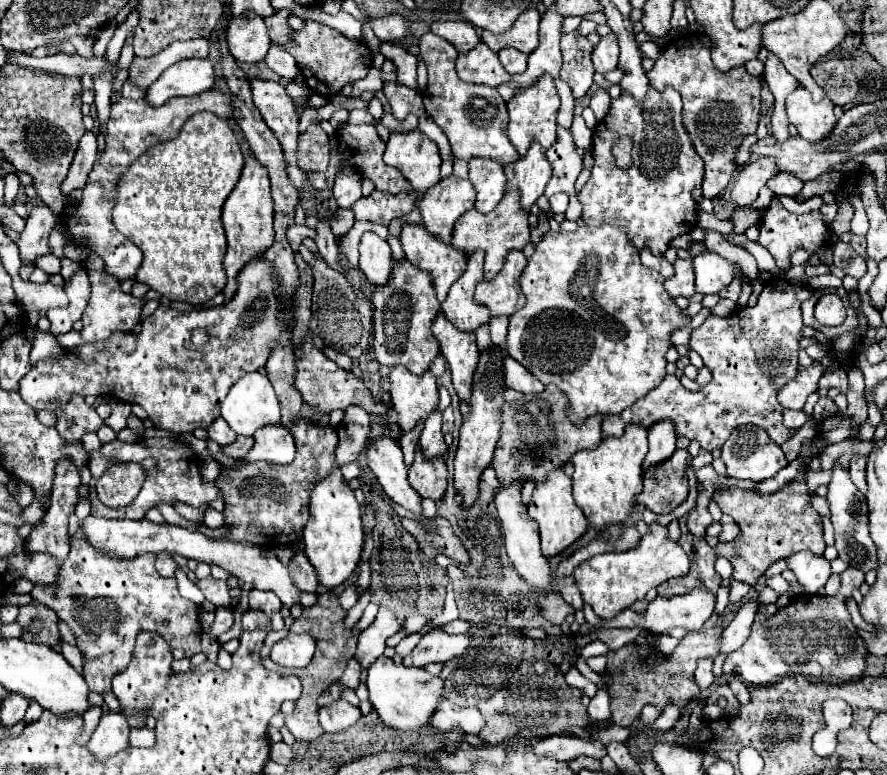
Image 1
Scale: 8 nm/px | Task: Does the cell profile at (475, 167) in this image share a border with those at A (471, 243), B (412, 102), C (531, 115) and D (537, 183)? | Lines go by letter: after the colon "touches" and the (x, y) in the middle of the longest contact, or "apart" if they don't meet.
A: touches (492, 209)
B: apart
C: apart
D: touches (505, 178)

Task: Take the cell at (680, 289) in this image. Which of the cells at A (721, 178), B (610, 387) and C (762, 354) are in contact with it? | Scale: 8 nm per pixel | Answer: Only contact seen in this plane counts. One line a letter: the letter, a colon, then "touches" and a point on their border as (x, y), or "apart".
A: apart
B: touches (666, 290)
C: apart

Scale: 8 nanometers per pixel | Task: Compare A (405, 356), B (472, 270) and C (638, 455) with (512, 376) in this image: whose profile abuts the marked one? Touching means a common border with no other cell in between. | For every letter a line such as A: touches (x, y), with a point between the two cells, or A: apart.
A: apart
B: apart
C: apart

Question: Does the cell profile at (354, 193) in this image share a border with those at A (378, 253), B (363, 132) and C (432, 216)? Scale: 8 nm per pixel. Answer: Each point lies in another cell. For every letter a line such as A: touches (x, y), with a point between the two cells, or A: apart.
A: apart
B: touches (339, 170)
C: apart

